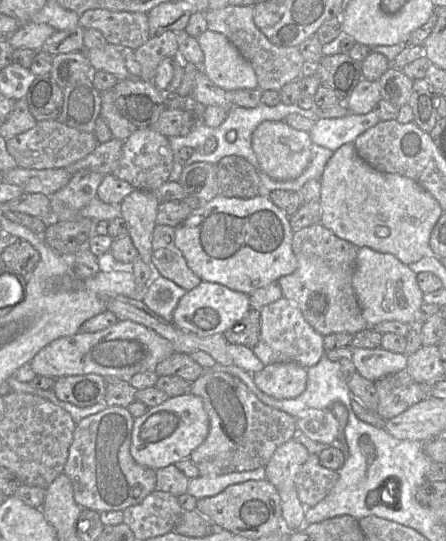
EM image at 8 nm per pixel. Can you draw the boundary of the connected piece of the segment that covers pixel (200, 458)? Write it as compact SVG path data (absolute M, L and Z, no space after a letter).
M205 369L201 376L191 383L191 394L202 399L204 409L209 417L207 437L189 457L201 476L214 477L265 467L279 446L296 437L295 418L262 403L239 378L231 374Z

